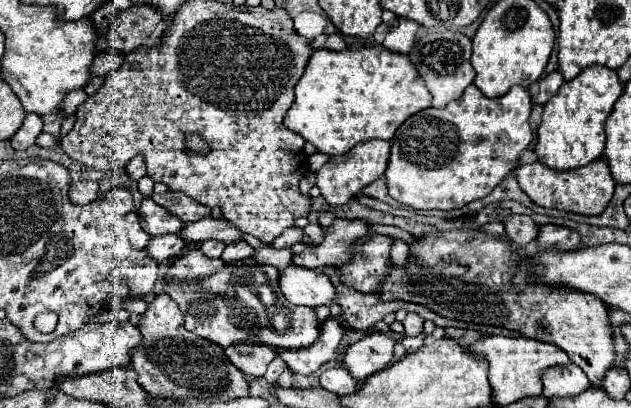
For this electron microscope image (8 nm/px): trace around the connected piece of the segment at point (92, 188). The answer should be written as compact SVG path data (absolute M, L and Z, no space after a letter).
M78 181L78 183L72 183L70 185L70 201L74 201L76 205L92 203L94 199L98 199L98 191L100 191L98 181Z

